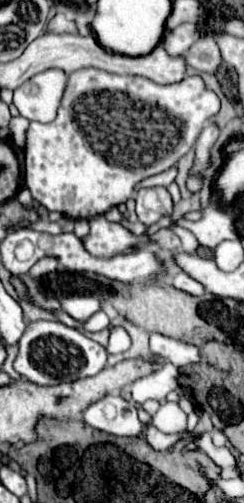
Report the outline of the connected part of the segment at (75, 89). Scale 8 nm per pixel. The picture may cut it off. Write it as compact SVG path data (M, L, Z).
M93 67L73 71L67 77L67 87L55 121L29 125L23 161L25 185L33 199L49 211L61 211L71 219L103 215L109 207L133 197L133 187L141 179L173 167L187 151L191 151L203 125L219 113L219 107L219 97L207 89L197 75L187 75L183 81L171 85L157 85L147 77L115 75Z

